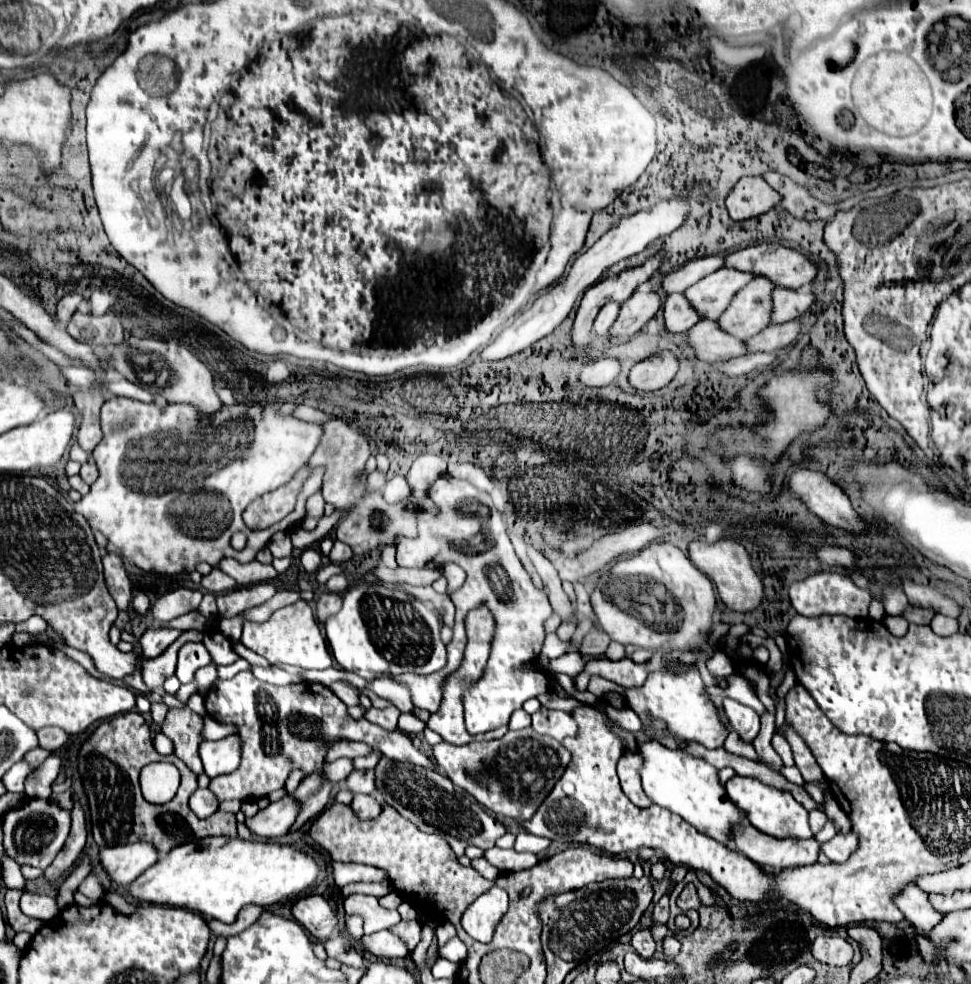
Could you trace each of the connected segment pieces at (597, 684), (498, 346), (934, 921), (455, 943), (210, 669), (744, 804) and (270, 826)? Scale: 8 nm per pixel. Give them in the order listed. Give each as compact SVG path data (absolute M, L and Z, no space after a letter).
M596 675L590 678L587 690L593 693L597 699L603 698L604 694L611 691L618 692L623 696L626 693L626 688Z
M674 195L674 197L662 199L660 203L656 203L654 207L650 207L646 211L638 211L630 217L624 217L616 227L612 227L608 233L604 233L586 253L576 257L570 273L560 283L556 283L548 293L540 295L530 309L522 311L518 315L518 319L496 337L496 341L490 343L482 351L482 359L498 361L498 359L510 357L510 355L530 347L532 343L540 341L542 337L550 335L568 317L568 313L572 311L576 301L602 277L604 269L608 269L610 265L614 265L626 257L632 257L636 253L644 251L650 241L664 237L664 235L670 235L672 231L676 231L686 221L688 215L690 215L690 199L686 195Z
M916 885L906 887L906 891L898 895L898 907L906 915L906 919L916 927L916 931L922 935L928 935L944 919L944 913L932 907L928 893L924 893Z
M454 937L446 945L442 945L442 955L444 957L452 957L454 955L454 963L460 965L466 959L466 945L458 937Z
M210 661L210 665L196 671L196 681L200 689L210 689L216 679L218 679L218 665L214 661Z
M734 775L728 783L726 783L726 791L728 797L732 799L734 805L738 805L740 811L744 811L746 819L760 831L764 831L766 835L772 837L800 837L800 839L808 839L814 837L810 823L808 823L808 811L794 801L794 797L788 791L764 785L760 779L752 779L752 777L738 777Z
M286 793L282 799L270 803L266 809L260 809L252 819L246 819L246 825L258 837L282 837L296 823L300 807L300 801L292 793Z

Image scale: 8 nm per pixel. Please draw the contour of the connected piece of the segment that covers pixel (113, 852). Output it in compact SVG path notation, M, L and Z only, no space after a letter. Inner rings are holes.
M146 841L106 847L100 851L102 867L116 883L122 885L134 883L156 861L158 861L158 851L152 843Z

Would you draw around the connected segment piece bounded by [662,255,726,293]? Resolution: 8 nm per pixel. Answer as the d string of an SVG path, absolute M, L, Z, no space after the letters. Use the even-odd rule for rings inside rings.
M710 255L710 257L702 257L696 261L690 261L682 267L678 267L676 271L668 273L664 279L664 291L666 293L674 293L674 291L686 291L690 285L694 285L696 281L700 281L704 275L718 271L724 267L724 259L726 255Z

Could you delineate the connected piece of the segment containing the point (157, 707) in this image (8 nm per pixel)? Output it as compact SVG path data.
M152 703L150 715L152 715L152 721L154 721L156 725L162 725L162 723L164 723L166 713L168 713L168 705L164 705L164 703Z

